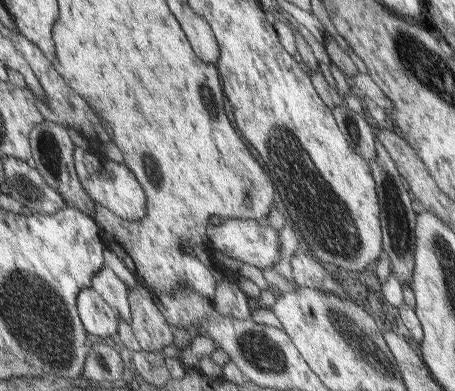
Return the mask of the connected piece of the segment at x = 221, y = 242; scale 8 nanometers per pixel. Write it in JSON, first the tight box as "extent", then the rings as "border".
{"extent":[208,220,280,270],"border":[[[224,220],[218,226],[208,226],[208,238],[212,240],[212,248],[220,253],[240,260],[244,264],[250,264],[263,270],[273,268],[280,260],[280,236],[272,226],[260,224],[258,220]]]}

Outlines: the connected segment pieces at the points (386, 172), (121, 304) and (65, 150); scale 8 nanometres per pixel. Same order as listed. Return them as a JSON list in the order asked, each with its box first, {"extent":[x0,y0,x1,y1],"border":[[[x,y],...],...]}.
[{"extent":[368,139,416,286],"border":[[[376,139],[376,158],[368,162],[372,168],[372,176],[376,180],[376,192],[380,202],[380,222],[382,222],[382,240],[384,240],[384,254],[390,258],[390,270],[396,274],[398,282],[412,286],[412,270],[414,270],[414,255],[416,254],[416,213],[412,198],[408,193],[408,186],[400,176],[390,154]]]},{"extent":[91,265,131,324],"border":[[[104,265],[91,279],[91,288],[94,289],[116,312],[124,322],[131,324],[131,310],[128,302],[129,288],[122,280],[108,267]]]},{"extent":[28,120,95,218],"border":[[[45,120],[30,130],[28,138],[30,138],[30,150],[32,150],[32,164],[40,172],[40,176],[44,176],[47,184],[50,184],[52,188],[56,188],[60,192],[60,196],[64,196],[64,202],[68,204],[68,207],[74,207],[80,210],[80,212],[95,218],[95,204],[92,202],[92,198],[86,194],[86,190],[82,188],[82,184],[76,175],[74,158],[72,158],[75,145],[66,128],[56,124],[56,122]]]}]

